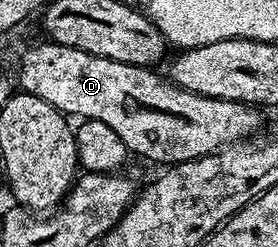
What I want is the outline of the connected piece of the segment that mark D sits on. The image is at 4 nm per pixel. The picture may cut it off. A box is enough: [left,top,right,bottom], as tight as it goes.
[16,42,260,166]

